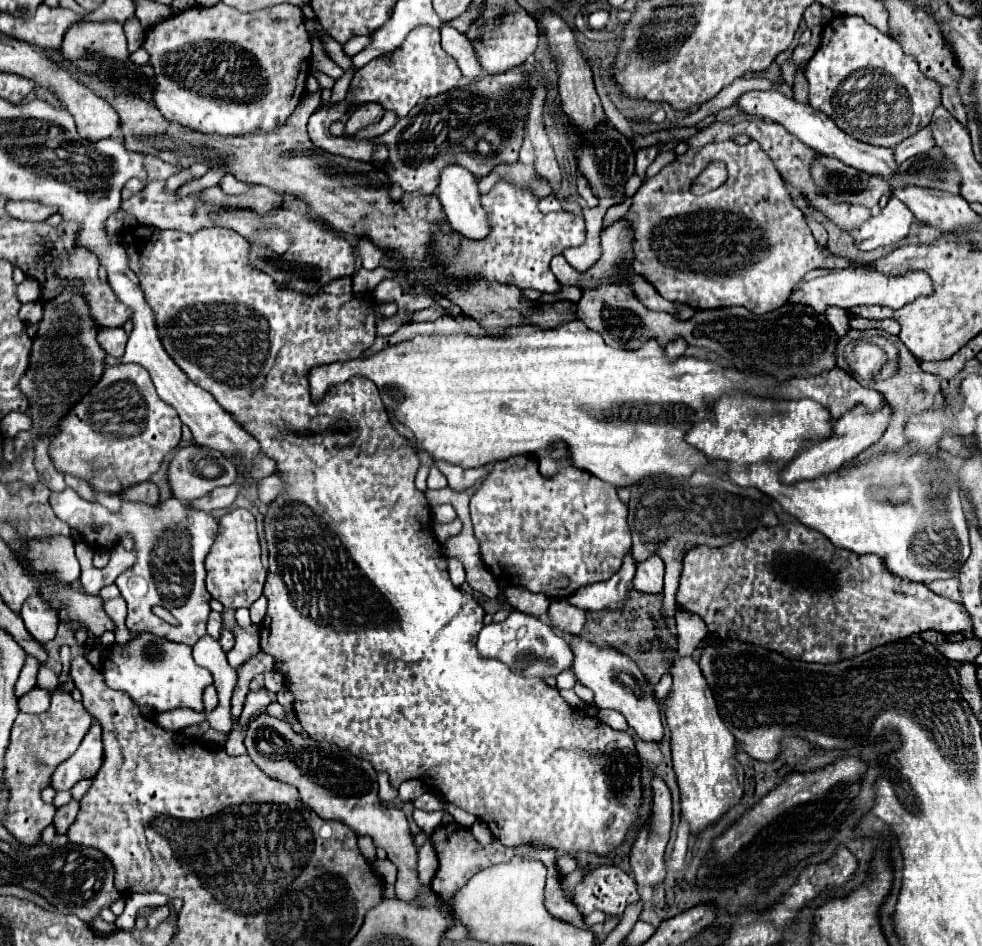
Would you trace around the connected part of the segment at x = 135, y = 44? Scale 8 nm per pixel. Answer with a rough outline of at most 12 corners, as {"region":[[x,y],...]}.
{"region":[[138,17],[124,23],[128,49],[136,51],[142,45],[146,31]]}

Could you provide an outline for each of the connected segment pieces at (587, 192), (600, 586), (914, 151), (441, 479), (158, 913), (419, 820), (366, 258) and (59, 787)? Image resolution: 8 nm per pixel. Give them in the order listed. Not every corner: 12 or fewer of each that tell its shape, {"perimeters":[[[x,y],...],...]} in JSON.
{"perimeters":[[[578,173],[578,195],[588,205],[596,205],[594,197],[588,181]],[[628,553],[608,581],[580,587],[568,603],[592,611],[622,609],[636,561]],[[932,131],[904,139],[894,149],[896,161],[926,153],[934,147]],[[430,467],[428,489],[442,489],[448,479],[436,469]],[[166,905],[140,909],[137,916],[148,914],[147,927],[156,927],[168,917]],[[415,809],[413,819],[420,829],[431,836],[440,825],[444,811]],[[360,237],[358,255],[364,269],[376,269],[382,251]],[[94,719],[78,751],[60,763],[50,785],[68,791],[102,765],[102,727]]]}

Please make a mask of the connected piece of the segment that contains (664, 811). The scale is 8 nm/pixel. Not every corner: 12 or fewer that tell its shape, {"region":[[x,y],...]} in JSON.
{"region":[[652,781],[652,819],[640,829],[630,865],[634,881],[664,881],[672,827],[666,783]]}

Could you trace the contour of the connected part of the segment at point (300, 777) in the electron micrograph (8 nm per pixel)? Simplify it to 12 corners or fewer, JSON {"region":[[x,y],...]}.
{"region":[[264,709],[250,759],[302,803],[370,835],[398,867],[396,897],[426,887],[404,811],[374,767],[298,735]]}

